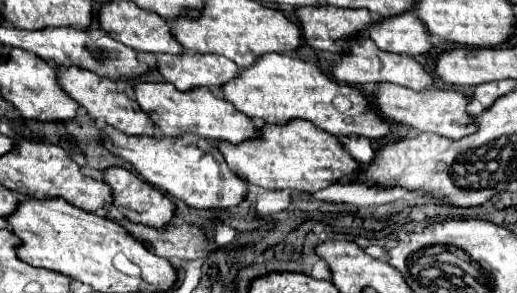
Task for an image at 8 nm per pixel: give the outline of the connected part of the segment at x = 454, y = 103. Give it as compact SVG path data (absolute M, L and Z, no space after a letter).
M378 85L376 93L376 107L382 111L382 115L394 123L408 125L410 129L416 131L426 131L426 133L436 133L448 139L460 139L466 135L476 133L476 123L474 117L466 111L468 99L466 95L458 91L442 91L442 89L432 89L432 91L412 91L406 87L396 87L396 85Z

